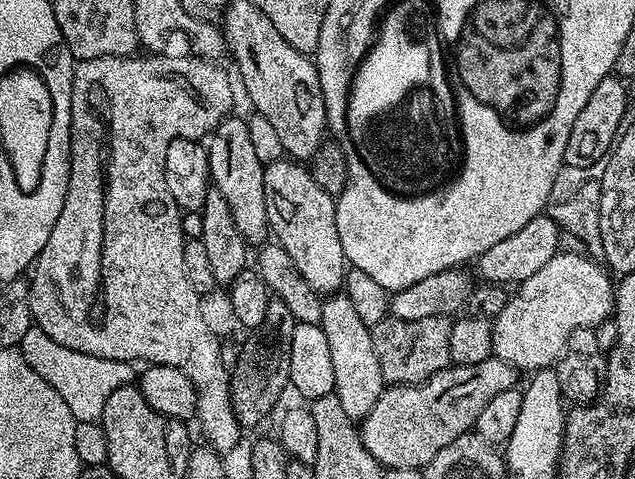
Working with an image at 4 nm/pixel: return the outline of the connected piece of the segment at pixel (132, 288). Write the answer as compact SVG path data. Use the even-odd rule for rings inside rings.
M109 56L86 60L76 65L75 75L71 80L69 189L67 190L67 198L63 202L63 210L55 222L55 230L51 230L51 238L47 238L47 246L43 246L43 250L31 265L33 276L30 275L28 281L30 312L33 315L32 323L41 328L43 334L47 334L47 338L55 338L55 342L59 342L59 346L67 346L67 350L79 350L83 354L91 354L95 358L107 358L108 360L127 360L130 362L145 360L141 362L166 364L183 370L183 374L187 374L187 378L191 378L191 382L195 386L195 394L197 395L195 420L196 423L201 423L201 432L205 435L204 443L217 452L228 454L240 442L241 435L243 435L241 424L235 418L235 410L229 393L231 372L227 367L227 360L225 364L224 358L221 357L221 344L217 341L216 334L209 329L209 324L205 321L205 312L201 309L202 297L191 286L191 282L187 282L187 274L183 274L183 246L186 238L181 229L182 211L178 208L175 198L171 198L171 190L167 190L167 178L163 178L163 158L167 158L167 146L171 146L171 142L175 142L175 138L201 140L208 137L213 129L226 119L226 116L222 112L213 112L213 104L209 104L209 84L205 84L205 88L201 88L201 84L197 84L197 88L191 90L191 86L195 86L195 84L189 84L189 76L181 76L181 74L179 74L179 78L155 80L155 82L153 82L153 78L151 80L147 78L147 82L143 78L131 78L135 82L135 90L133 90L135 92L133 98L137 100L135 108L125 110L123 108L125 104L119 104L119 102L113 104L111 102L111 104L105 104L105 110L101 112L99 110L101 102L97 96L99 94L97 84L107 84L107 76L117 76L117 72L127 72L127 68L109 68Z

